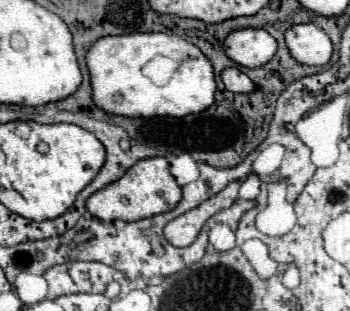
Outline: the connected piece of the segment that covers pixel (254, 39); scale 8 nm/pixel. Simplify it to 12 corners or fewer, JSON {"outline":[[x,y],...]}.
{"outline":[[262,28],[234,30],[224,40],[230,60],[258,68],[276,54]]}

